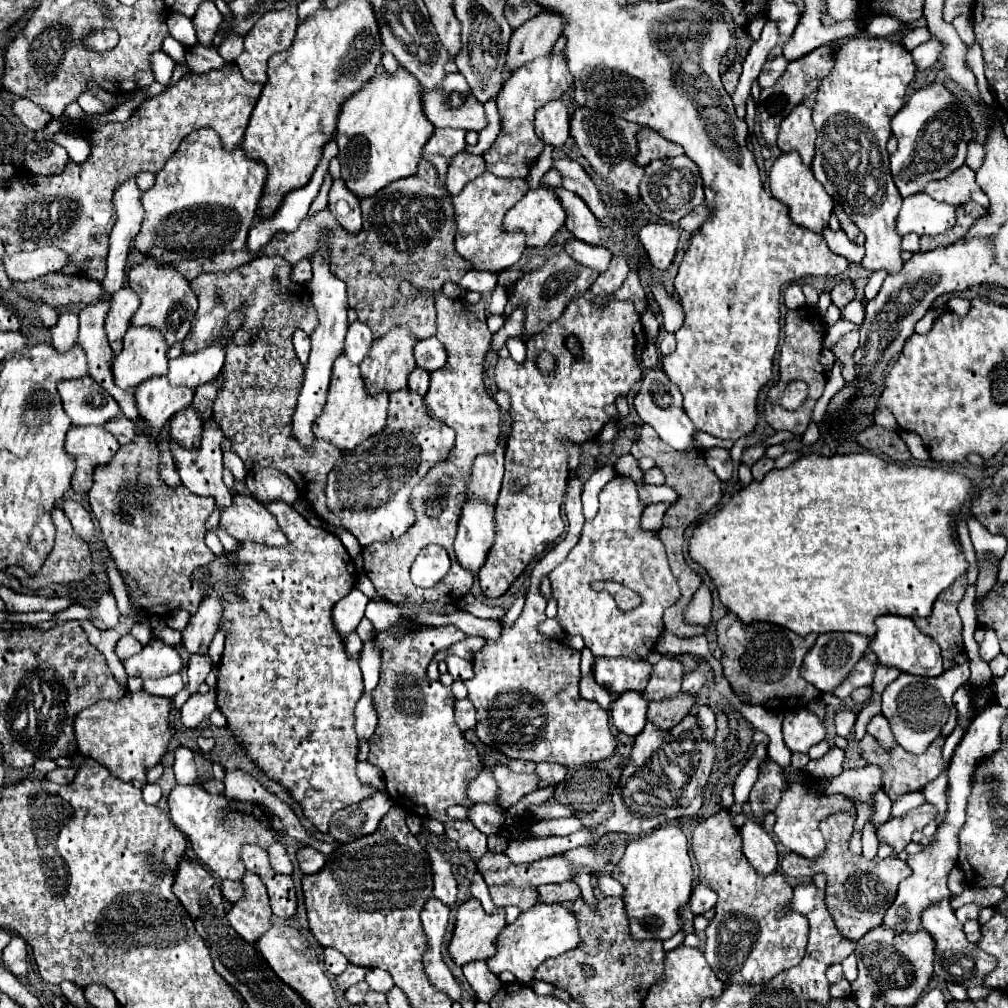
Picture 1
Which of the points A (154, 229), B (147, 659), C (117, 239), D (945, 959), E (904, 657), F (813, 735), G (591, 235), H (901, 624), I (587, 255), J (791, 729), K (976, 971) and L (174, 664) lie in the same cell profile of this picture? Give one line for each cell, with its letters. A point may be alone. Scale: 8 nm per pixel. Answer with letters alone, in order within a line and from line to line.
A
B L
C
D K
E H
F J
G
I

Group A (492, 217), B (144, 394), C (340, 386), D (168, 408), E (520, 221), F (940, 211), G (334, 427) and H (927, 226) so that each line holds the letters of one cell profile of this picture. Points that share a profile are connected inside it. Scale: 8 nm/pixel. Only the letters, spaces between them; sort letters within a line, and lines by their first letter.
A
B D
C G
E
F H

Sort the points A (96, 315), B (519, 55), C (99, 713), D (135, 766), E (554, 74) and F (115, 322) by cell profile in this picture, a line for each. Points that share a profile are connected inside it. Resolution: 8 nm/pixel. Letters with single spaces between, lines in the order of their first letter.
A
B
C D
E
F

